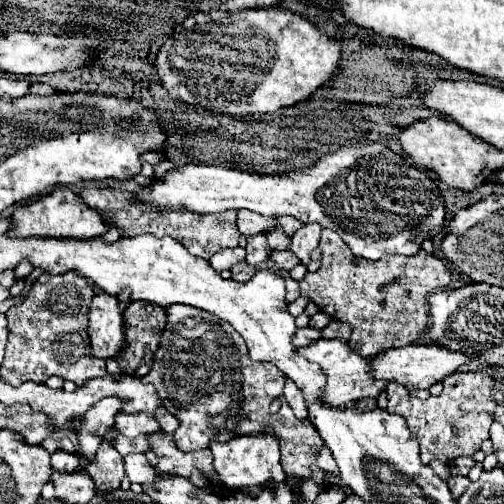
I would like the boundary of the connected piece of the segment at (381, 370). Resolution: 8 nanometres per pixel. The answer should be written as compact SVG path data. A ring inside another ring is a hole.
M411 344L411 346L381 352L379 356L371 358L371 368L373 368L375 378L383 378L387 382L399 382L409 390L413 390L413 388L429 390L433 384L443 382L449 374L459 372L461 366L469 364L469 362L471 362L469 356L465 356L457 350L449 350L447 346L425 346L425 344L415 346L415 344Z

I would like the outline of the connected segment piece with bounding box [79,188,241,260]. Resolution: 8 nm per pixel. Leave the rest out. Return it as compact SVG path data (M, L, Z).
M83 188L79 196L97 212L101 212L107 220L113 222L121 234L157 234L171 236L181 242L193 256L209 260L215 252L223 248L235 248L239 244L239 230L235 226L235 210L225 210L221 214L193 214L189 210L149 210L149 206L137 206L133 196L127 200L127 192L111 190L111 188Z

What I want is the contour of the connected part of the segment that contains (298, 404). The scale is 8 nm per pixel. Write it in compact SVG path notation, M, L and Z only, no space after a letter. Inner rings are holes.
M287 378L285 382L284 396L293 409L295 416L301 421L304 421L308 417L308 412L303 394L289 378Z

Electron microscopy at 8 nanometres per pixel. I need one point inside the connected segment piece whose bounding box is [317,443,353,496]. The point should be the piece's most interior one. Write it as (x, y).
(325, 461)

